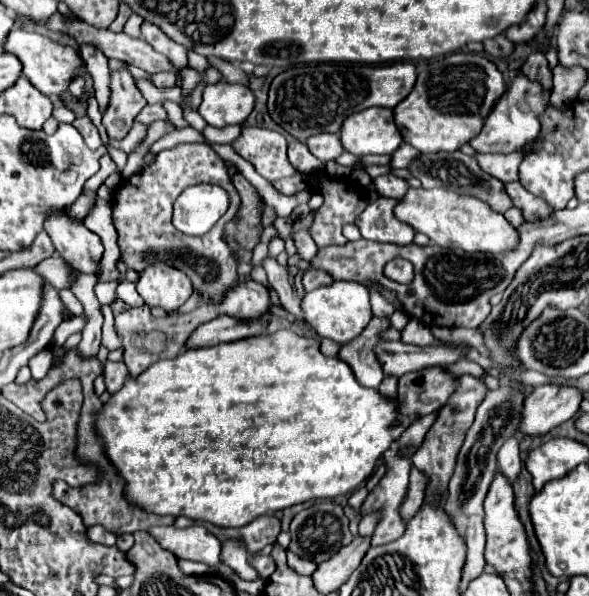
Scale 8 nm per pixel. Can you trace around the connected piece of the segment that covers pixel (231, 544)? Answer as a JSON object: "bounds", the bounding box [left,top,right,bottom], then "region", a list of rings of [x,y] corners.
{"bounds":[220,540,262,580],"region":[[[226,540],[226,544],[220,542],[220,548],[222,548],[222,556],[220,556],[220,562],[230,566],[238,576],[242,576],[244,580],[262,580],[256,570],[248,564],[248,552],[246,548],[242,548],[242,544],[238,544],[238,540]]]}

